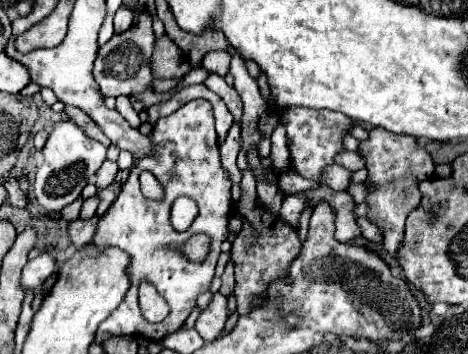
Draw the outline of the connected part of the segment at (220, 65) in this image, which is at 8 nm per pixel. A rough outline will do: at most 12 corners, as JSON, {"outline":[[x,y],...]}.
{"outline":[[211,51],[202,60],[210,73],[224,77],[229,73],[231,54]]}

